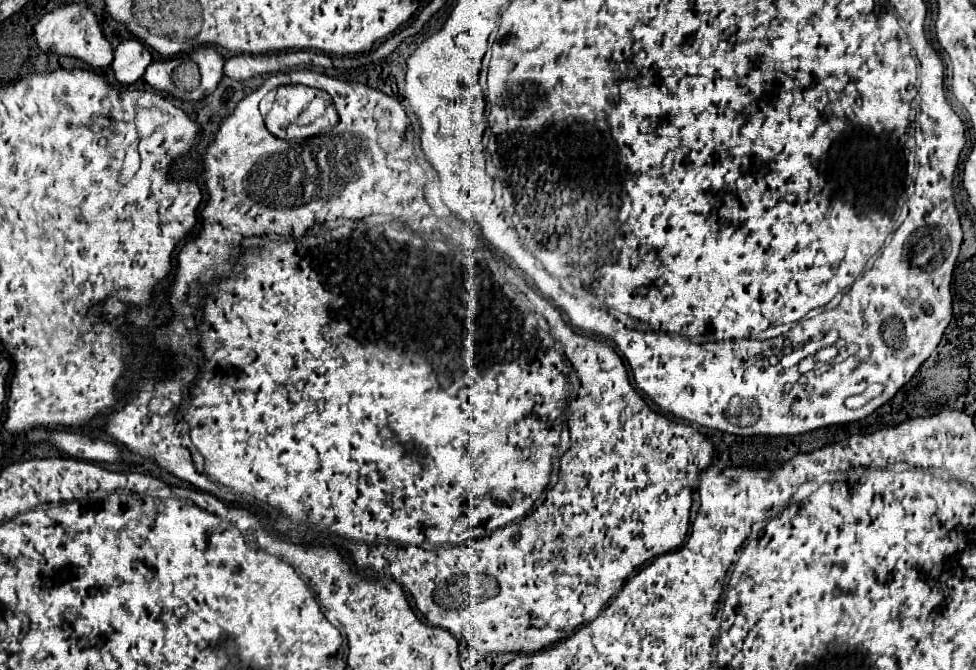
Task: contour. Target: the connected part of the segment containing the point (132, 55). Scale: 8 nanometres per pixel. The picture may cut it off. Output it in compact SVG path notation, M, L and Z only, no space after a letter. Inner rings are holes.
M130 38L116 46L112 70L120 84L134 84L138 78L144 76L150 62L152 62L150 50L144 44L140 44L140 40Z

